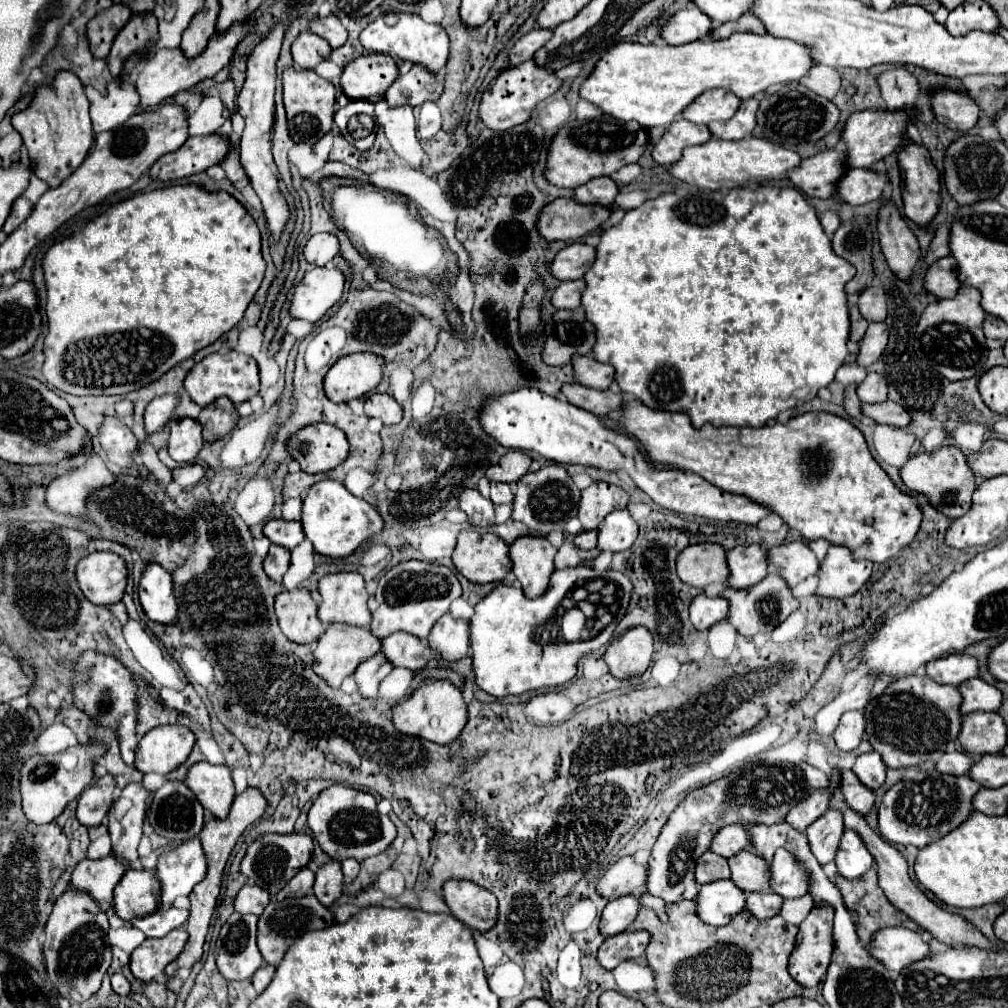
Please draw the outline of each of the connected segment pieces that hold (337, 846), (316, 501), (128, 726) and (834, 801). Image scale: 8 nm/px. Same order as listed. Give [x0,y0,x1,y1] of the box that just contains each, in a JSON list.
[[309,785,397,861],[301,481,383,557],[73,651,137,765],[831,791,999,951]]

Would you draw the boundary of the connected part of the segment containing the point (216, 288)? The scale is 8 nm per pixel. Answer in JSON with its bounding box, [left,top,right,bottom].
[43,185,265,395]

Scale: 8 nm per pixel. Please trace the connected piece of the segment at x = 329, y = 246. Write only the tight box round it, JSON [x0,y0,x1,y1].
[305,233,339,267]

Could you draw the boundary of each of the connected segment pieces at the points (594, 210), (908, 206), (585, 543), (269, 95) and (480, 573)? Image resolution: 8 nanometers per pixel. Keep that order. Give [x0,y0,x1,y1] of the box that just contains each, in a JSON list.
[[537,197,611,241],[899,143,939,229],[573,531,597,549],[237,25,289,241],[453,529,511,583]]

